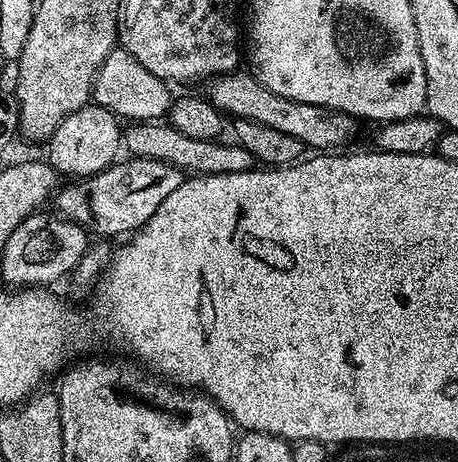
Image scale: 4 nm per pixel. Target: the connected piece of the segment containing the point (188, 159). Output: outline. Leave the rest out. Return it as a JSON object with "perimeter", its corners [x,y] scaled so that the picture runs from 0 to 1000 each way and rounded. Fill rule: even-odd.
{"perimeter":[[[293,264],[271,286],[271,320],[284,338],[312,338],[314,342],[341,342],[367,351],[376,359],[397,366],[400,374],[424,381],[469,381],[472,377],[524,377],[544,372],[557,361],[559,348],[541,325],[533,325],[520,310],[500,307],[485,312],[483,301],[430,303],[408,299],[393,290],[367,264]]]}

